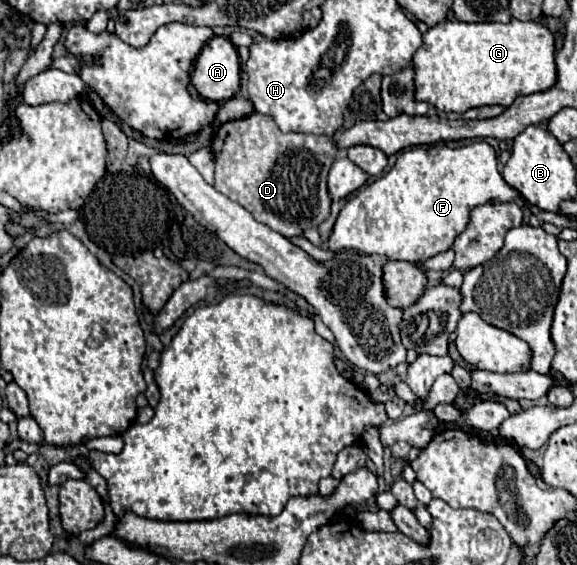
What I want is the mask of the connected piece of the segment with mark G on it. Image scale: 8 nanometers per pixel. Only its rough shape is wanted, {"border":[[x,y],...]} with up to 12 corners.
{"border":[[441,22],[417,100],[463,114],[557,82],[539,22]]}

